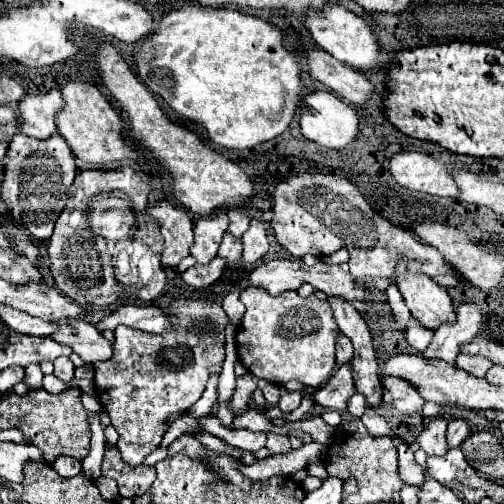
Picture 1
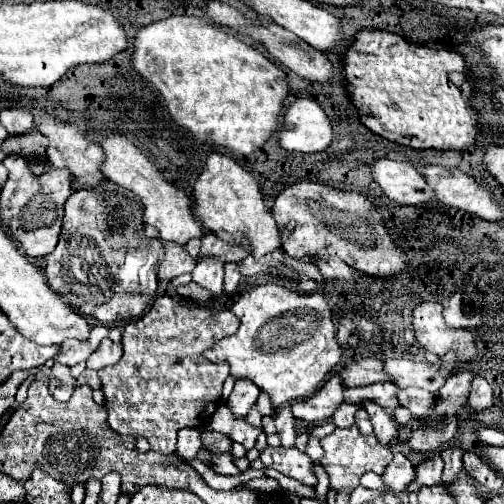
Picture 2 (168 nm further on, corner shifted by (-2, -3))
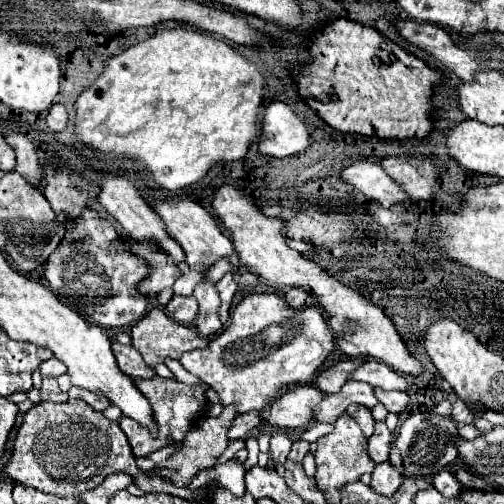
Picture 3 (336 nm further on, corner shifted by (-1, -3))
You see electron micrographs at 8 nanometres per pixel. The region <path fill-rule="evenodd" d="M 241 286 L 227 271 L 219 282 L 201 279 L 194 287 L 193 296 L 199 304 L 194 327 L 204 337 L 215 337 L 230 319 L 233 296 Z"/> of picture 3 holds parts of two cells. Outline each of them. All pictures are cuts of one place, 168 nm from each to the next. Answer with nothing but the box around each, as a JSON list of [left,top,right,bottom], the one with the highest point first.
[[216,271,241,325],[193,279,224,337]]

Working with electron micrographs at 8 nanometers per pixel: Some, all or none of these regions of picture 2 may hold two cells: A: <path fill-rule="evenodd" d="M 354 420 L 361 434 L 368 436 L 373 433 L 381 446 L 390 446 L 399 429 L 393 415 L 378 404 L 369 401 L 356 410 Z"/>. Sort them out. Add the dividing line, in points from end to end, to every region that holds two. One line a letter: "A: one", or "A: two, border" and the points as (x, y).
A: two, border (361, 407), (368, 415), (372, 432)

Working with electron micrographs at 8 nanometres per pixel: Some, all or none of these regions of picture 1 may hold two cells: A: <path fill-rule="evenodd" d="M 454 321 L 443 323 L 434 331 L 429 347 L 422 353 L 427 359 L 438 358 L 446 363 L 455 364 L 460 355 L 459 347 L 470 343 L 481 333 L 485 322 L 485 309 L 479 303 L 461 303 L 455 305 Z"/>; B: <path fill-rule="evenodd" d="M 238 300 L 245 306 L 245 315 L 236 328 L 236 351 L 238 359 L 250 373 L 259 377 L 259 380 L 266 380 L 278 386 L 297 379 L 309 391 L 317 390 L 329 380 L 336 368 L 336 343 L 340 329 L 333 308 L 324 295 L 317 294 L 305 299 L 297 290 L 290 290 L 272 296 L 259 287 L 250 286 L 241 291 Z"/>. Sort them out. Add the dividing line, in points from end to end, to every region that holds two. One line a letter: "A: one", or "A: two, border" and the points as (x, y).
A: one
B: one

